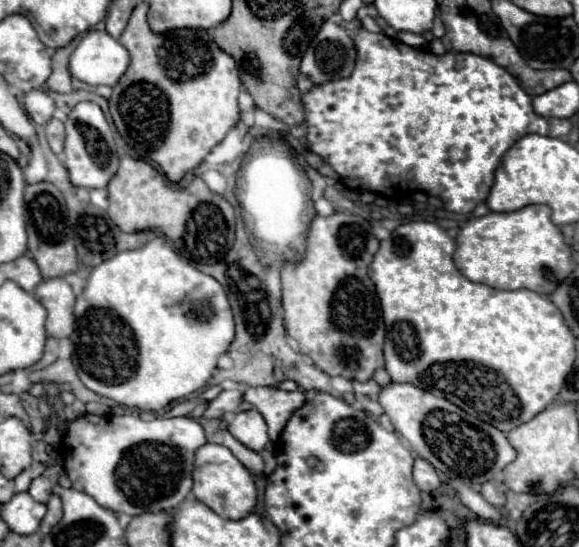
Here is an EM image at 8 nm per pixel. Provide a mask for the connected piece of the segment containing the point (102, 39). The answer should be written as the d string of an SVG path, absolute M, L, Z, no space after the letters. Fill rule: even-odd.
M88 31L68 61L72 77L88 85L114 87L130 63L128 51L106 31Z

